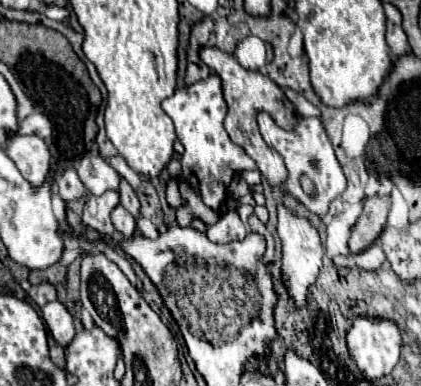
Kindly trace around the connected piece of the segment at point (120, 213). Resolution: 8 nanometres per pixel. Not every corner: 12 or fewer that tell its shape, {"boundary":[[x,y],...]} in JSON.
{"boundary":[[121,204],[111,212],[121,236],[135,232],[133,216]]}

